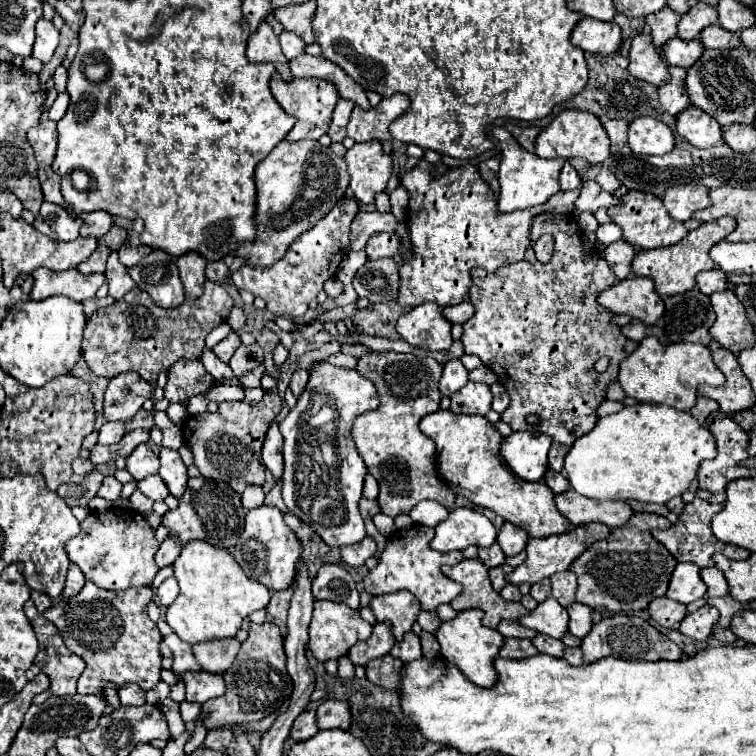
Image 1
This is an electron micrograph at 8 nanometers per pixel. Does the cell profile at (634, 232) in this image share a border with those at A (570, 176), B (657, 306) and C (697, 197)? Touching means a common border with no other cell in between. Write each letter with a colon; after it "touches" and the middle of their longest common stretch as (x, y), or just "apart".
A: apart
B: apart
C: touches (669, 212)

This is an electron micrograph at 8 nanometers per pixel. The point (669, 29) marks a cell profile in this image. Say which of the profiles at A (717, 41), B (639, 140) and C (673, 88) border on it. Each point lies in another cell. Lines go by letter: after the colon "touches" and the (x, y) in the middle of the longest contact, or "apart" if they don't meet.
A: apart
B: apart
C: apart

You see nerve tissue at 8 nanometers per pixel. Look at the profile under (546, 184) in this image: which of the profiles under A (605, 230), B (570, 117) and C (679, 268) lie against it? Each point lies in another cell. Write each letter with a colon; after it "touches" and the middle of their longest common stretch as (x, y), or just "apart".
A: apart
B: touches (550, 158)
C: apart

